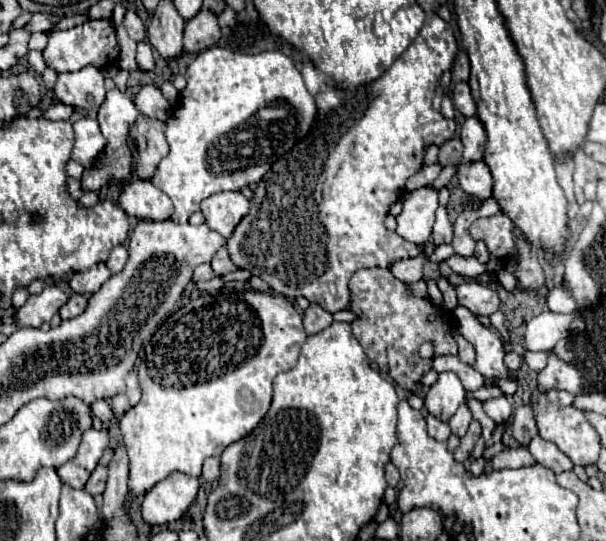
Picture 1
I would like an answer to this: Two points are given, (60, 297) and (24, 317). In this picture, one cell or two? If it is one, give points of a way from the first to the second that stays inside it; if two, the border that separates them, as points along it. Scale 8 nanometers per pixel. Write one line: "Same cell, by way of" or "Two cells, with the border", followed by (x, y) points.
Same cell, by way of (40, 305)

